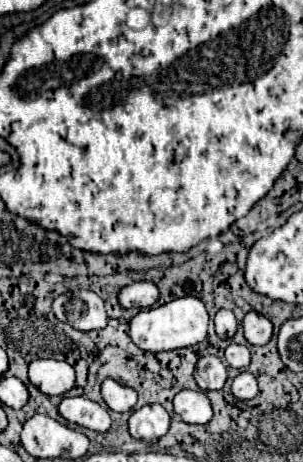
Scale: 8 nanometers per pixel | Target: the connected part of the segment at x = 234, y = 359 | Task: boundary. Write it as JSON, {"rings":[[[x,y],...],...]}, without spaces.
{"rings":[[[231,343],[227,349],[225,349],[225,359],[231,367],[235,369],[247,369],[247,365],[251,363],[251,353],[247,347],[241,347],[241,345],[235,345]]]}

